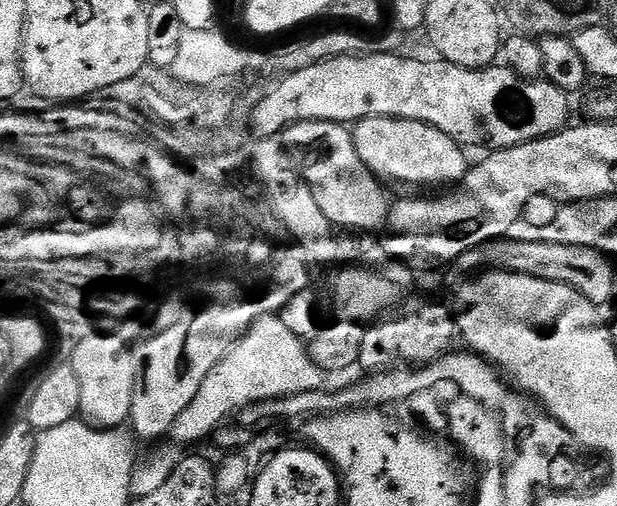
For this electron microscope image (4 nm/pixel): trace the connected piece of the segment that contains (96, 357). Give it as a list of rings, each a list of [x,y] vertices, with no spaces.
[[[100,334],[84,335],[70,365],[81,386],[79,416],[92,428],[122,428],[130,421],[135,385],[135,353],[125,341]]]

